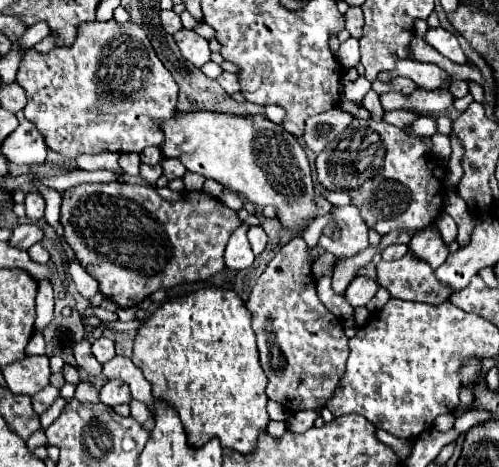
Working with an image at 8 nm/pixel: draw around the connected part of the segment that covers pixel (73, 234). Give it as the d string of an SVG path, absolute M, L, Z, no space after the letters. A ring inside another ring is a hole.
M83 183L63 193L61 223L65 239L77 253L83 269L99 281L99 291L113 299L119 307L133 307L159 289L171 289L181 283L207 281L217 275L225 263L225 245L241 219L225 207L217 197L205 191L189 191L179 201L163 199L153 187L127 183Z

